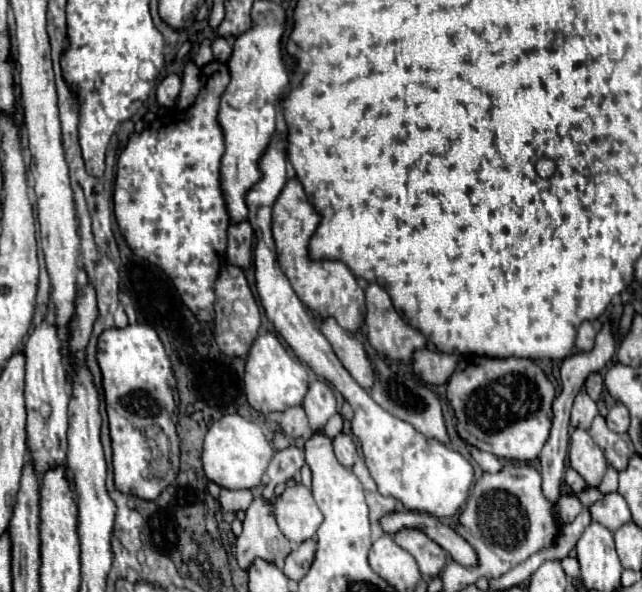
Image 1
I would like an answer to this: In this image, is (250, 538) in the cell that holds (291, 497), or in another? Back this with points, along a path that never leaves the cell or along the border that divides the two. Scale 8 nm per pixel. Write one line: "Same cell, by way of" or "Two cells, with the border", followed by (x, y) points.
Two cells, with the border (273, 501), (279, 529), (281, 529), (283, 535), (285, 535), (285, 537), (294, 545), (294, 548)

